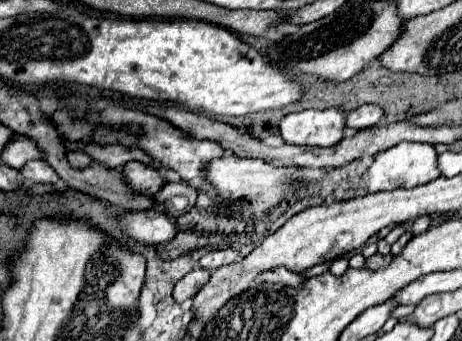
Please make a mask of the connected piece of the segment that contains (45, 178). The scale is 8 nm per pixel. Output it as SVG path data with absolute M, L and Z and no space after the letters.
M28 162L28 166L24 166L22 176L26 178L26 182L30 184L50 184L56 186L58 184L58 174L48 166L48 162Z

